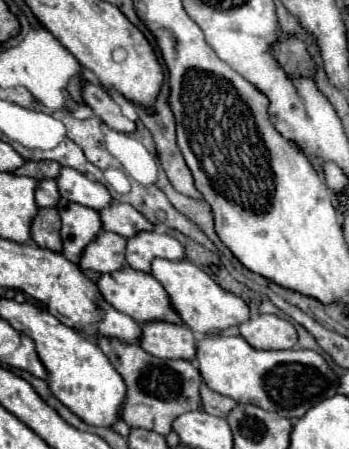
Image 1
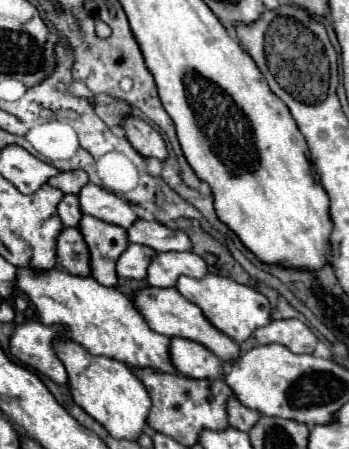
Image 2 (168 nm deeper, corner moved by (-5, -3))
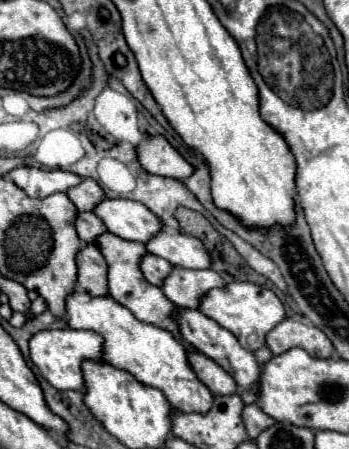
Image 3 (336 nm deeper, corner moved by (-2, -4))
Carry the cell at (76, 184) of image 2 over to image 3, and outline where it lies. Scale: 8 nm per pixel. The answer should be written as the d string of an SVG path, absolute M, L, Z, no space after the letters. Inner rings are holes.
M86 178L82 180L82 184L72 188L72 192L68 192L68 198L76 204L80 212L92 212L106 198L106 194L96 180Z

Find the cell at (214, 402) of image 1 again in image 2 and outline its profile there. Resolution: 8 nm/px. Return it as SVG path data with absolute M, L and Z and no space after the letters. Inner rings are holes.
M235 397L227 399L227 419L229 425L239 429L239 431L249 431L255 423L255 419L259 419L259 413L253 409L243 407Z

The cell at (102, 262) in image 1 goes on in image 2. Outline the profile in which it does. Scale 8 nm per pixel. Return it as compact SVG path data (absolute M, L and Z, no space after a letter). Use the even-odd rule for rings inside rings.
M129 243L127 249L117 259L117 267L115 267L117 275L127 279L145 279L147 263L151 261L151 255L155 255L151 247Z

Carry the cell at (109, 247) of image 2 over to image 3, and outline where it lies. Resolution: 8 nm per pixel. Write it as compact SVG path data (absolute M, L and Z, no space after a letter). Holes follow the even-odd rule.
M106 232L104 236L100 236L98 240L98 246L100 246L100 252L104 254L106 262L108 262L108 288L110 288L110 296L126 306L140 322L146 322L146 324L154 324L158 328L164 328L168 332L172 332L172 336L188 350L188 352L196 352L196 348L192 344L188 344L182 336L180 336L180 330L178 330L178 324L176 324L176 304L170 302L164 292L150 284L142 270L140 270L140 260L146 256L146 246L144 244L136 244L136 242L128 242L128 240L120 240L118 236L112 236L110 232Z

